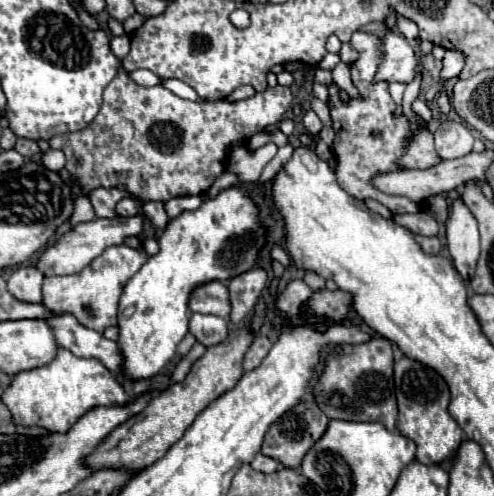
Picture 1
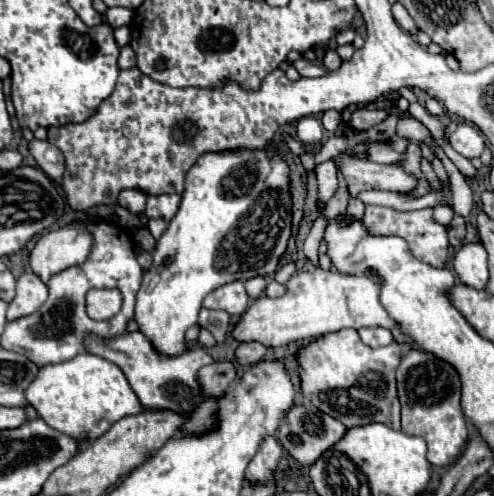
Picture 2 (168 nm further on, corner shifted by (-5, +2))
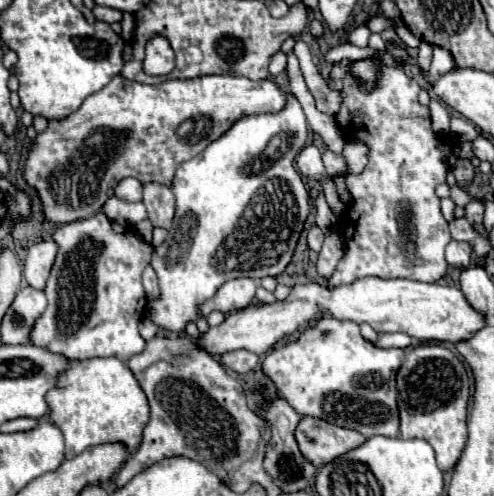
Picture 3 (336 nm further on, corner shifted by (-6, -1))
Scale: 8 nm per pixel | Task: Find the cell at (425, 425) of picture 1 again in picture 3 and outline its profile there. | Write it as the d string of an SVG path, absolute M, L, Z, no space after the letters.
M420 344L416 348L412 348L406 354L406 360L402 364L402 368L398 370L396 376L396 384L398 384L398 408L400 408L400 436L402 438L422 438L426 440L434 452L436 452L436 460L438 460L438 468L440 470L452 470L456 460L460 458L466 440L468 440L468 430L466 430L466 414L468 414L468 398L470 398L470 388L468 388L468 374L464 364L460 362L460 358L438 344Z

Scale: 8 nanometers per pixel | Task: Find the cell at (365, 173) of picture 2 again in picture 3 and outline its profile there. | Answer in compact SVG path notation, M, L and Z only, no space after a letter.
M326 150L326 152L322 154L322 160L324 160L324 166L326 166L328 176L332 176L332 178L334 178L338 172L342 172L344 166L346 166L344 158L338 156L338 154L334 154L332 150Z

